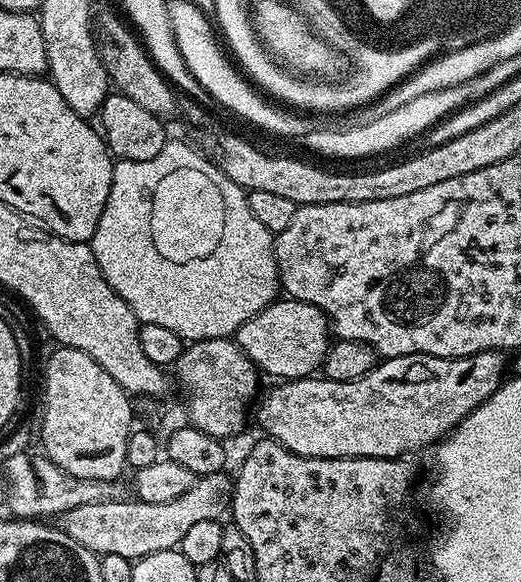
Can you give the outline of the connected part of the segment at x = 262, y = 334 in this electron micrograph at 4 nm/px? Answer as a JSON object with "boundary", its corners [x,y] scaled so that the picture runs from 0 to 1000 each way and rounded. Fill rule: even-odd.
{"boundary":[[[537,510],[528,521],[511,524],[511,531],[488,538],[488,545],[453,569],[449,588],[505,643],[509,637],[524,644],[524,653],[589,651],[622,629],[633,595],[633,557],[618,531],[587,517]]]}

